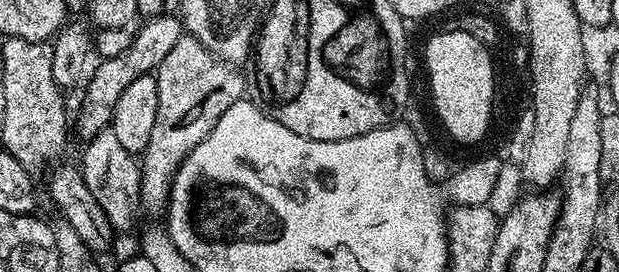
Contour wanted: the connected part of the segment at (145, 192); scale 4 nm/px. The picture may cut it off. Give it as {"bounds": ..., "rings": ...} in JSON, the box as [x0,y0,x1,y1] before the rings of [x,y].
{"bounds":[137,33,246,216],"rings":[[[189,33],[183,34],[176,45],[172,45],[164,61],[156,69],[154,80],[156,81],[156,125],[152,125],[152,137],[148,137],[146,150],[140,155],[139,189],[137,202],[150,215],[161,216],[165,212],[166,205],[170,201],[170,190],[172,181],[180,169],[180,165],[212,133],[216,121],[220,121],[222,114],[243,98],[242,90],[245,89],[246,83],[242,80],[242,75],[237,66],[226,64],[222,59],[217,59],[208,48],[200,41],[196,41]]]}

